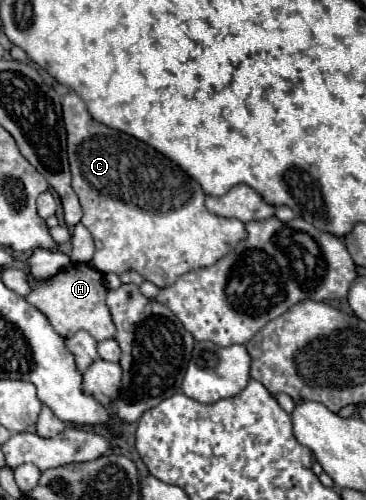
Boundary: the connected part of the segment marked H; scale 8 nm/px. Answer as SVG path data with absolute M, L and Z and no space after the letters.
M69 263L49 279L35 279L29 267L25 267L23 271L31 285L31 291L25 299L49 319L55 333L59 333L63 339L75 335L79 329L87 331L95 341L105 341L115 337L115 325L105 305L107 287L105 287L105 275L101 271L93 269L87 263Z

